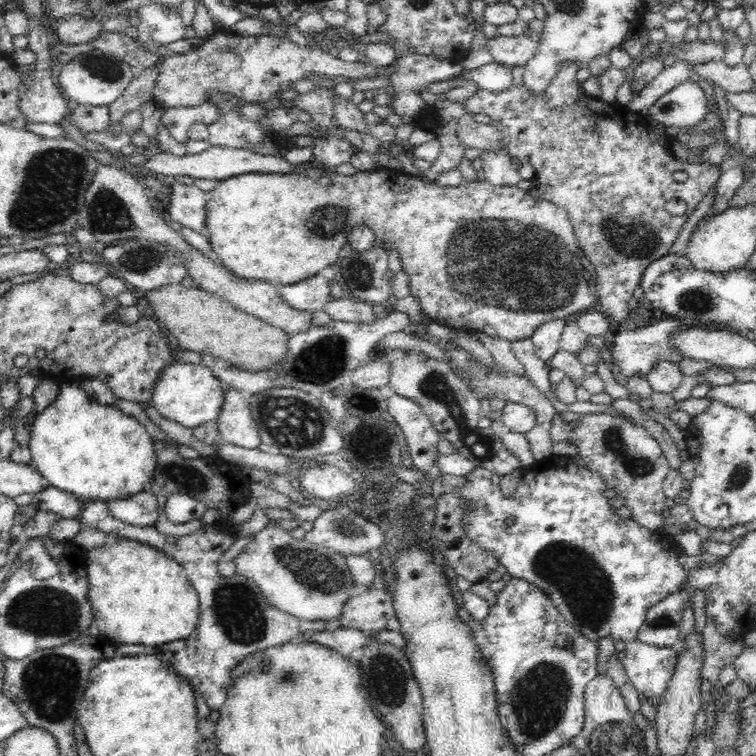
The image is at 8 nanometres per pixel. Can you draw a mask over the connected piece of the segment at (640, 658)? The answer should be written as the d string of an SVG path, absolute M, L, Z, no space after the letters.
M638 640L628 641L625 646L626 655L622 661L630 684L641 694L641 697L650 698L648 702L658 708L662 694L668 688L668 682L676 670L679 650L673 647L658 647L658 645L644 644Z

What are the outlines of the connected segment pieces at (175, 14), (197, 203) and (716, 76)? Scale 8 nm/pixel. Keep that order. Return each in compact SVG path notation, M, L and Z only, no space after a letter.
M150 1L140 6L140 24L137 33L140 41L154 40L158 44L170 44L183 38L186 26L177 9L166 9Z
M175 183L171 186L171 201L166 216L182 226L202 232L206 227L206 192L195 185Z
M723 59L712 60L706 64L696 64L692 71L706 79L710 84L720 86L725 92L754 92L754 79L745 64L738 63L736 66L726 66Z

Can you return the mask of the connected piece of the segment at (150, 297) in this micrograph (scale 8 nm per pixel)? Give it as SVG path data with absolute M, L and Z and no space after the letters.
M178 283L164 284L158 290L146 291L145 298L168 336L176 338L172 342L180 344L184 350L210 354L249 372L262 372L262 369L275 367L286 356L290 336L279 328L233 308L232 304L223 302L220 296L196 287L186 288Z

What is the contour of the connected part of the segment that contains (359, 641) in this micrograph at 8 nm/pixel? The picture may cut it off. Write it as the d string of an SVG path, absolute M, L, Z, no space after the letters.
M337 628L334 632L322 630L311 638L312 643L328 646L340 653L346 660L353 661L350 656L356 648L364 648L374 641L375 637L356 629Z

